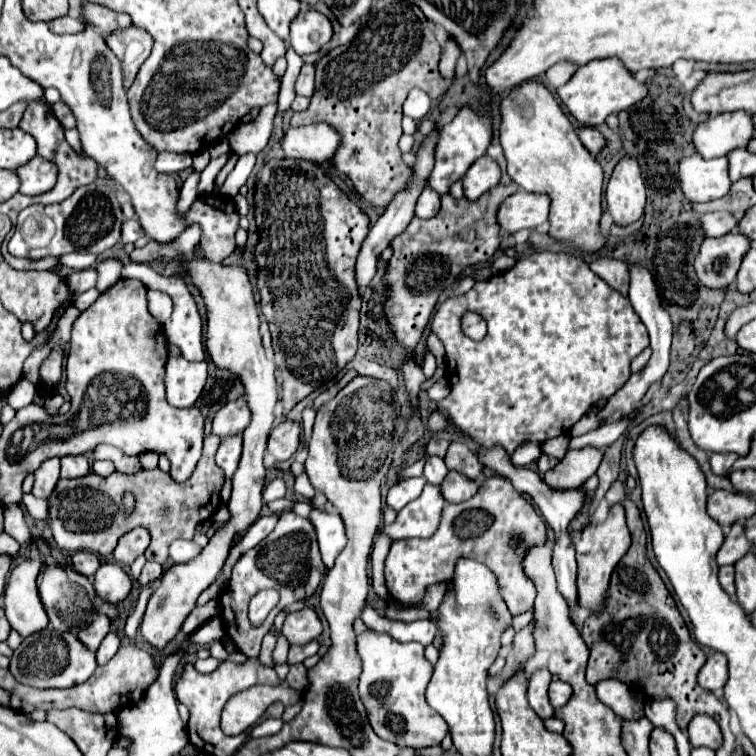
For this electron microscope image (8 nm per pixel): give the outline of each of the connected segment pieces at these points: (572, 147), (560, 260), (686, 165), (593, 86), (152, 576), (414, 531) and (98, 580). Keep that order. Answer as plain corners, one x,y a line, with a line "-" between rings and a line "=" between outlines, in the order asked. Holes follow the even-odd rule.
526,82
512,92
508,92
502,100
502,126
500,126
500,144
504,148
504,156
508,162
508,176
526,192
542,192
552,200
550,208
550,230
548,236
554,242
564,244
566,248
576,248
580,254
598,254
608,246
606,236
600,228
602,216
602,168
596,158
584,148
580,138
576,136
574,126
560,110
558,102
552,94
538,82
=
530,252
530,254
522,256
514,268
500,272
500,274
494,274
484,282
478,282
466,294
448,298
436,310
430,326
432,326
432,332
442,340
442,344
446,348
446,370
448,370
446,378
450,382
450,394
444,400
436,402
436,408
442,414
446,414
452,420
452,424
458,430
462,430
462,434
472,438
472,442
476,442
478,446
484,446
484,448
502,446
508,456
512,456
520,446
528,444
528,440
530,440
530,444
542,446
546,440
552,440
560,434
566,434
600,398
610,398
616,390
620,390
626,384
626,380
630,378
630,362
648,346
646,326
640,322
640,318
636,318
636,312
632,310
630,300
622,294
616,294
616,290
608,288
602,278
592,274
592,270
588,268
588,264
584,262
582,256
574,256
568,252
-
466,312
480,314
488,322
488,334
480,342
470,340
462,332
460,324
462,324
462,316
=
698,154
680,160
678,182
686,200
710,202
730,190
730,178
726,174
726,158
704,160
=
590,60
580,66
574,76
556,90
562,104
568,106
568,112
578,120
580,126
598,126
606,120
608,114
618,114
628,106
636,104
646,94
646,86
636,82
632,74
622,66
620,60
=
146,562
144,568
142,568
142,574
140,574
138,582
140,582
142,586
146,586
146,584
150,584
152,580
156,580
156,578
160,578
160,576
162,576
162,566
160,566
158,562
=
426,482
422,494
408,502
396,516
394,524
382,526
380,532
388,534
392,540
402,538
428,538
436,532
436,526
440,522
440,512
444,508
444,498
440,492
440,486
432,486
=
104,562
94,574
94,588
102,600
116,604
128,596
132,582
130,576
116,562

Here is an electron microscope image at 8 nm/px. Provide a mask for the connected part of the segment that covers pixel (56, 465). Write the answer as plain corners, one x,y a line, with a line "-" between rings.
48,458
40,464
40,468
34,472
36,480
34,480
34,488
32,494
36,498
48,498
48,494
52,494
56,482
60,480
60,458

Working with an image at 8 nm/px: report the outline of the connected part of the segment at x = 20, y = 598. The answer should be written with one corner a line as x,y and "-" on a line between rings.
28,558
16,564
4,590
6,618
22,638
46,628
48,624
48,616
36,590
36,576
42,564
40,558

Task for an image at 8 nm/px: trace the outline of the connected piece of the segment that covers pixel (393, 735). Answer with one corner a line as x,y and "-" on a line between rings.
366,632
358,636
358,654
364,662
358,690
366,706
372,730
382,740
388,740
396,746
408,746
414,750
438,746
448,734
448,726
444,718
428,706
424,698
434,668
424,658
424,646
402,644
390,636

